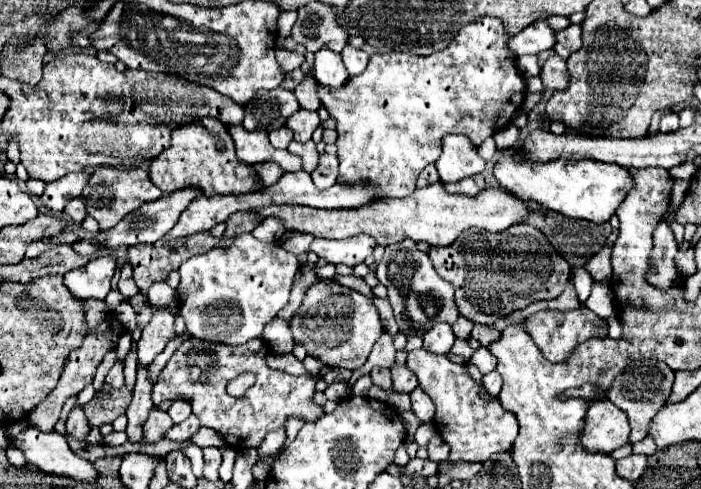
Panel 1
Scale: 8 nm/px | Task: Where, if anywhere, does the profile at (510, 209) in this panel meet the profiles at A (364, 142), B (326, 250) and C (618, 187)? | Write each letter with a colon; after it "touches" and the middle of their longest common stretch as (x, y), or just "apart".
A: touches (403, 196)
B: touches (348, 237)
C: touches (515, 195)

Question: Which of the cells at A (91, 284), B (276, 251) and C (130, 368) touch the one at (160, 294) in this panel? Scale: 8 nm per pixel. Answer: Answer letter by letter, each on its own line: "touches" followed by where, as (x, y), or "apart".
A: apart
B: touches (177, 297)
C: apart

